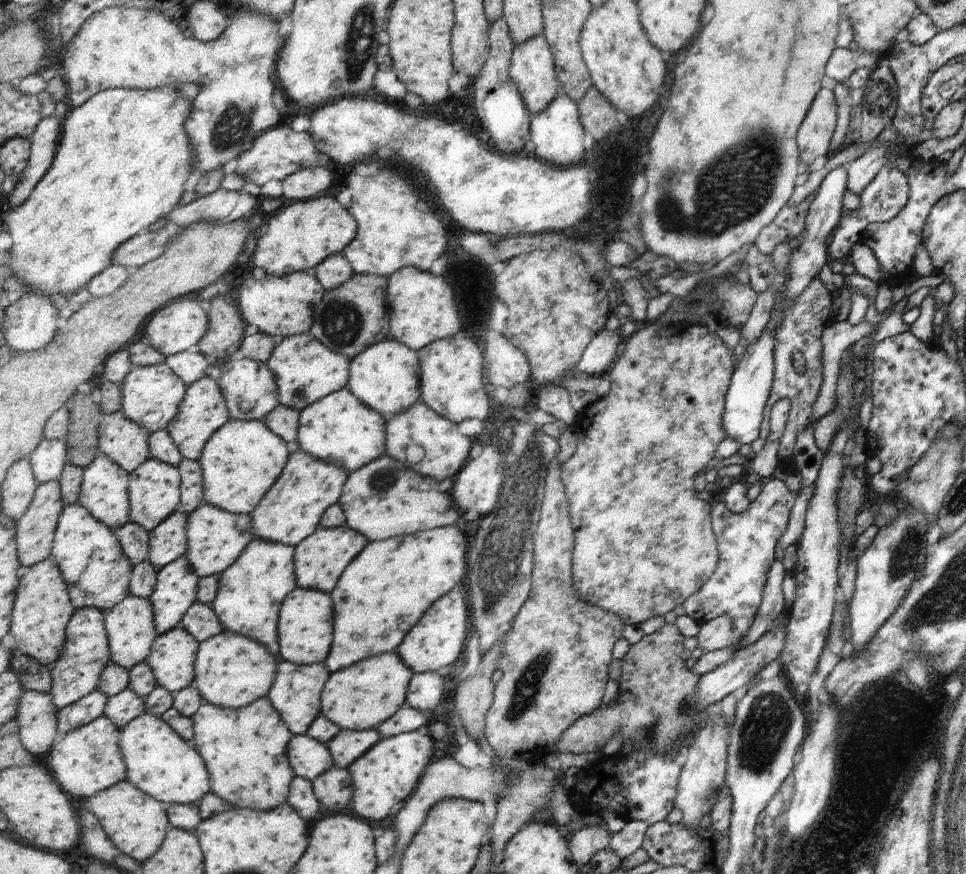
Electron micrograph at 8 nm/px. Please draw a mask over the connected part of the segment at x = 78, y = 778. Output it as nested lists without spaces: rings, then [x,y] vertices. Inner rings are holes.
[[[107,715],[68,732],[49,752],[48,766],[64,790],[75,800],[89,799],[99,792],[127,781],[126,761],[121,748],[121,728],[113,724]]]

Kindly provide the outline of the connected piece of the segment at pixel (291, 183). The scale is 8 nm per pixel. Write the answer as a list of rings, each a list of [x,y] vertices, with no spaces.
[[[325,166],[303,168],[282,181],[283,195],[293,202],[304,201],[332,192],[335,188],[331,184],[333,176]]]

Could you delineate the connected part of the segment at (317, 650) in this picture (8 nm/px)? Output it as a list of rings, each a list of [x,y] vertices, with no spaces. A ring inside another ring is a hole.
[[[298,586],[287,596],[280,611],[279,658],[307,666],[325,663],[334,644],[334,622],[335,608],[332,594]]]

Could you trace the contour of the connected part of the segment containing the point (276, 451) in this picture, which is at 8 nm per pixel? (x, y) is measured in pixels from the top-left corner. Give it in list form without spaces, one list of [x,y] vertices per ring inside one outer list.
[[[230,418],[211,436],[198,460],[203,468],[206,502],[227,512],[251,515],[279,480],[292,451],[293,447],[262,420]]]

